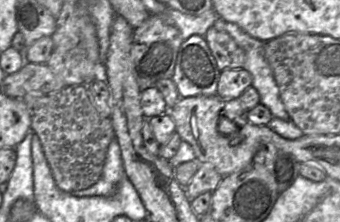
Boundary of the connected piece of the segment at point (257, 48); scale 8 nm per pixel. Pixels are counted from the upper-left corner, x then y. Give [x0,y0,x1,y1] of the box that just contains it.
[225,21,290,121]

